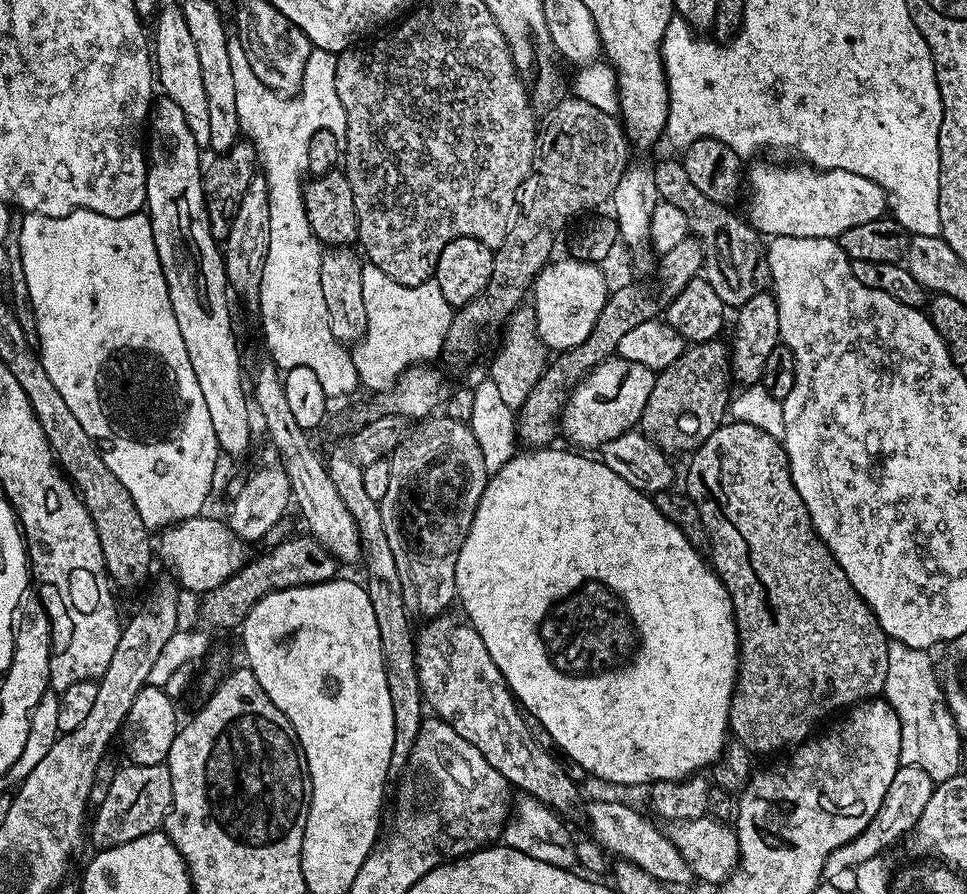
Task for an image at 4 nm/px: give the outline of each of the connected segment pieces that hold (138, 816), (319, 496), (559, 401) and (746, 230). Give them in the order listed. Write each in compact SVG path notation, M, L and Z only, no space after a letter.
M128 762L125 765L115 769L106 798L94 808L96 817L90 820L90 840L92 836L97 849L122 846L157 831L172 811L172 783L167 763L142 766Z
M265 358L256 368L254 408L258 416L260 411L260 416L264 419L264 428L268 431L273 446L280 452L281 465L286 468L287 476L291 480L295 507L298 506L306 520L307 531L316 540L322 542L322 546L330 550L339 563L343 565L359 563L363 559L363 548L357 523L354 522L350 510L346 509L342 498L339 497L323 457L319 457L310 446L307 429L298 426L298 421L295 420L290 406L286 403L286 390L281 369L268 358Z
M628 284L609 295L606 306L602 306L602 314L598 314L598 322L594 322L594 330L586 338L586 342L578 342L578 346L567 348L559 353L547 365L541 374L540 381L530 391L526 402L519 408L516 416L516 435L519 441L528 448L549 447L560 432L560 412L564 409L564 403L568 401L568 395L576 388L577 382L584 377L594 366L598 366L604 360L618 353L618 342L634 326L647 320L655 320L661 315L662 304L659 304L652 296L647 296L636 284Z
M679 159L676 160L660 160L654 164L652 168L652 177L654 178L654 186L658 190L661 201L670 206L678 206L678 210L682 210L682 214L686 214L686 222L691 235L700 241L702 250L704 251L704 271L703 279L708 281L710 286L714 286L714 294L718 294L718 298L722 298L725 306L739 306L750 302L750 298L754 298L754 294L765 291L769 287L770 277L768 275L767 263L762 262L762 248L756 245L758 233L747 219L742 218L727 204L719 204L710 198L706 198L706 194L702 194L702 190L698 190L698 186L694 186L694 182L690 182L690 178L686 175L683 163Z

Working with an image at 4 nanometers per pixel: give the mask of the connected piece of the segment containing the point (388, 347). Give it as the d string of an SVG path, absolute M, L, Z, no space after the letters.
M365 263L362 270L362 302L366 302L366 330L364 339L355 345L352 361L358 370L358 378L366 389L377 384L377 389L389 389L407 368L423 365L441 355L444 351L444 339L450 330L454 311L453 305L446 302L442 290L435 278L422 282L418 286L402 286L394 282L382 270L373 264Z

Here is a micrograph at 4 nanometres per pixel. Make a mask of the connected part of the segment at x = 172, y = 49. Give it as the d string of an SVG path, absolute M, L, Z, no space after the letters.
M179 3L168 4L159 9L154 17L154 76L163 95L178 102L179 109L186 116L186 126L194 134L201 150L210 142L210 117L206 103L206 90L202 90L202 72L198 67L198 52L194 50L194 38L190 38L190 26L186 26L184 9Z

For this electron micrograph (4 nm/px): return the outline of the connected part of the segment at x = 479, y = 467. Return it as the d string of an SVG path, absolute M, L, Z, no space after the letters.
M433 414L421 419L393 450L388 460L390 466L390 490L382 498L382 526L386 526L386 538L394 554L394 566L398 566L398 578L402 582L404 608L413 617L435 618L447 613L456 595L456 567L462 542L466 542L478 502L488 484L489 474L482 458L479 440L472 433L469 423L455 421L445 414Z

